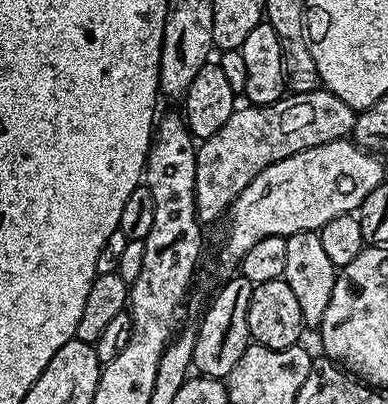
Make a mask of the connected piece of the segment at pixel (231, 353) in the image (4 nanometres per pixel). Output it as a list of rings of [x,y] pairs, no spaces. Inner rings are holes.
[[[235,276],[218,290],[218,295],[210,302],[202,323],[196,326],[196,348],[194,349],[193,369],[199,375],[224,380],[236,368],[236,360],[244,356],[247,346],[251,345],[250,329],[248,328],[248,300],[252,296],[255,283],[248,279]]]

